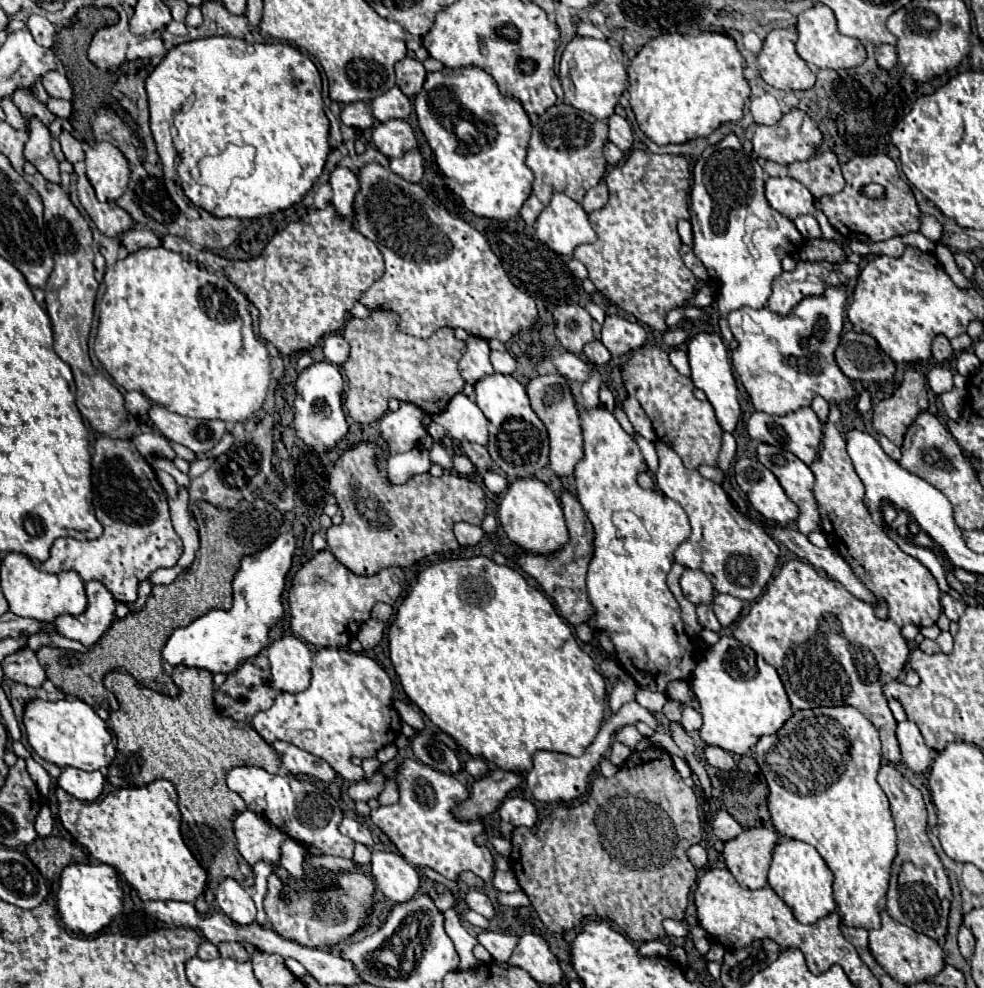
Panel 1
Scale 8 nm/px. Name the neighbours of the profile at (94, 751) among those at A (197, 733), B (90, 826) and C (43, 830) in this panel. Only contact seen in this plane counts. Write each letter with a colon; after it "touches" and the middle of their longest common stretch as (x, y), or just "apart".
A: touches (115, 746)
B: apart
C: apart

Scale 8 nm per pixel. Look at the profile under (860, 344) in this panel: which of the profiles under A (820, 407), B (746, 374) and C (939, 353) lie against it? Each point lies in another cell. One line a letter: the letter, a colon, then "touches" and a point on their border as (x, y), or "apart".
A: apart
B: touches (837, 362)
C: apart

